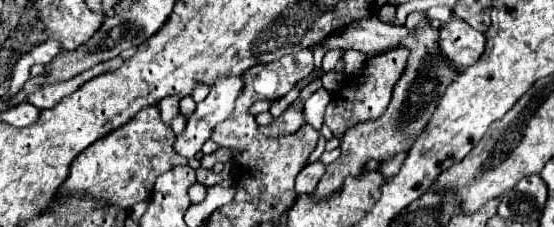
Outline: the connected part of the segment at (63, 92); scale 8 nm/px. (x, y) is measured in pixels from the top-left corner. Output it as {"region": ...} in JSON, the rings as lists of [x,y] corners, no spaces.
{"region":[[[113,58],[113,60],[109,60],[109,62],[97,64],[97,66],[89,68],[89,70],[85,70],[85,72],[73,76],[71,80],[65,80],[65,82],[53,82],[53,84],[49,84],[49,82],[47,82],[47,84],[41,84],[39,90],[27,94],[25,102],[37,106],[39,110],[53,108],[57,102],[61,102],[65,96],[73,94],[73,92],[75,92],[81,84],[85,84],[87,80],[91,80],[91,78],[95,78],[95,76],[107,72],[107,70],[115,70],[115,68],[121,66],[121,64],[123,64],[121,58]]]}

